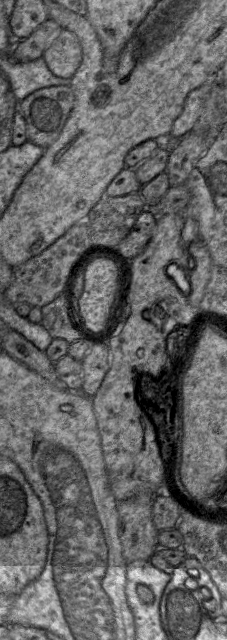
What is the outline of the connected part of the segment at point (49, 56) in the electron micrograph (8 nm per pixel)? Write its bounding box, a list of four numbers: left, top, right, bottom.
[43,29,82,79]

